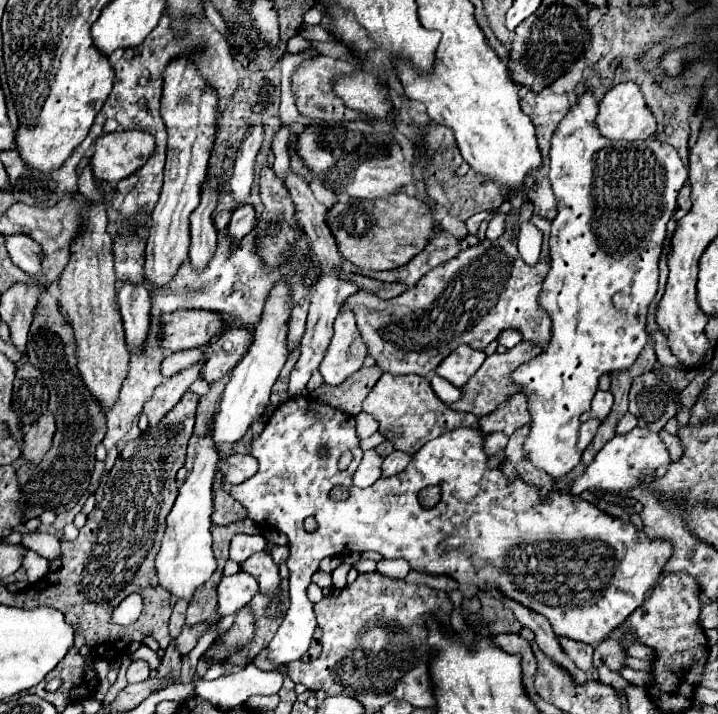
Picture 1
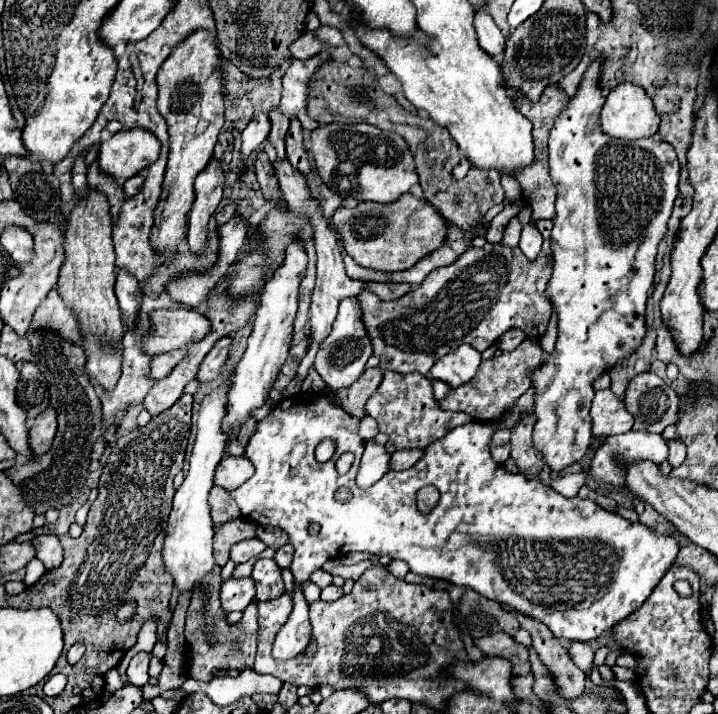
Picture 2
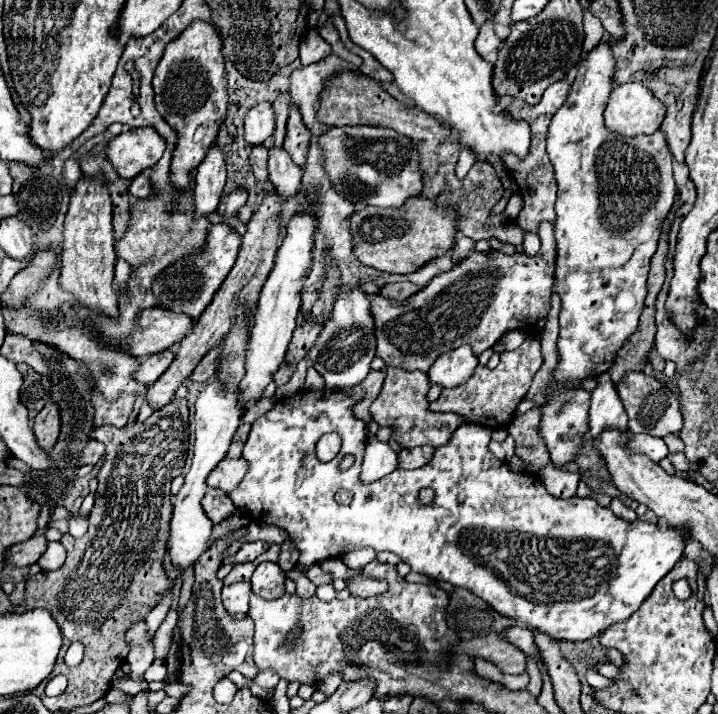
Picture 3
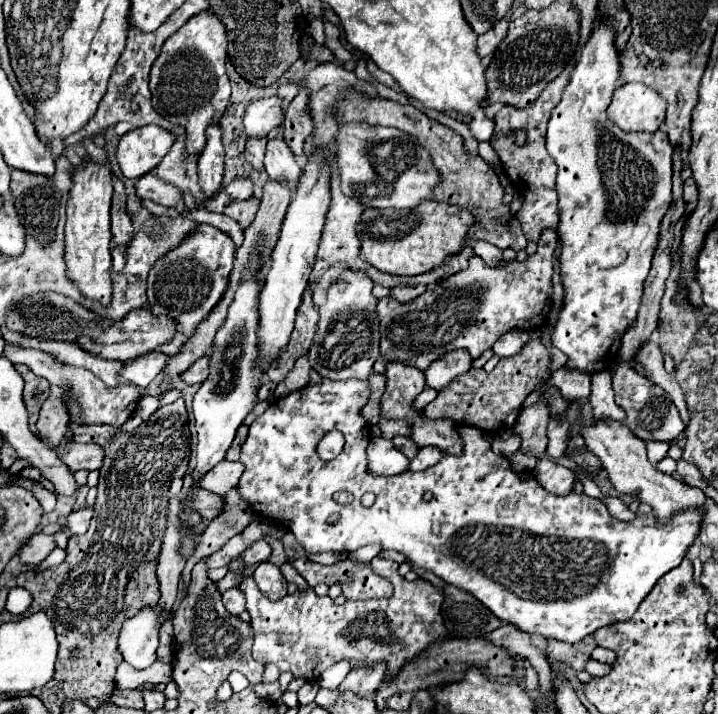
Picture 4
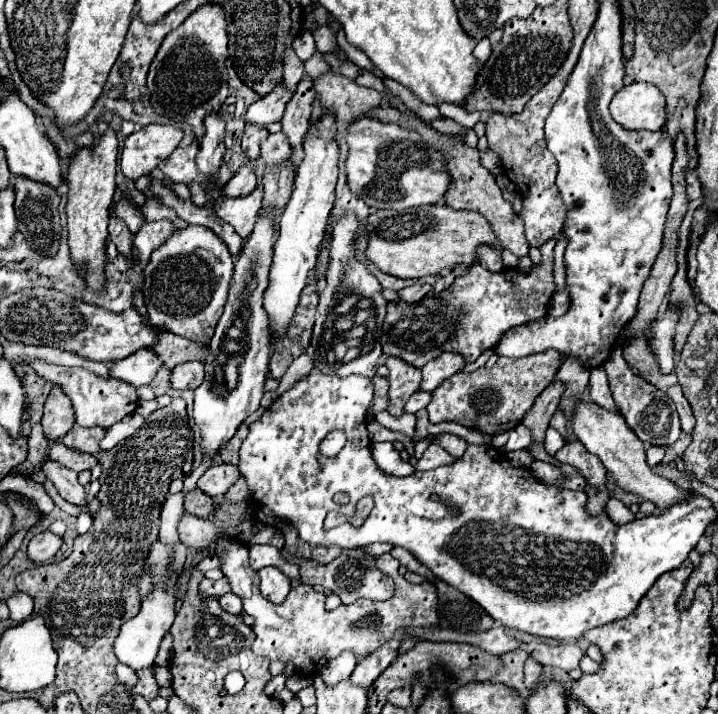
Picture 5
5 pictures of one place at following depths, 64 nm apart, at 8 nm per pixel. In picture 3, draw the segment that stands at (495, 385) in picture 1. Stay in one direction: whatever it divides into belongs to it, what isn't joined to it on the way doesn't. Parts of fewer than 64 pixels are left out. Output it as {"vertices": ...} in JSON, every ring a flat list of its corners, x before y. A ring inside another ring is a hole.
{"vertices":[[528,336,520,348,512,352,500,354,500,364,494,370,488,370,486,366,478,366,474,374,464,382,454,388,444,388,440,398,428,406,432,412,454,412,462,416,466,422,474,422,480,426,488,426,492,430,498,428,508,428,516,406,520,400,526,396,534,374,542,366,544,358,540,352,540,338,538,336]]}

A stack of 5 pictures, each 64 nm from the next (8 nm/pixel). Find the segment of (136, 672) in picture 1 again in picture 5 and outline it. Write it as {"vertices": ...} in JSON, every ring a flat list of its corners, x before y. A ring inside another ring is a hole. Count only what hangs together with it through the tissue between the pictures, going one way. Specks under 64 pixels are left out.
{"vertices":[[160,540,152,544,152,550,144,562,144,574,140,576,138,580,138,592,140,592,140,612,130,618,128,622,122,624,120,628,120,634,114,642,114,652,116,652,116,658,130,666,132,670,140,670,140,668,148,668,154,664,154,658,156,658,156,652,158,652,158,646,162,642,162,638,168,634,172,622,174,622,174,616,176,616,176,610,174,610,174,604,176,604,176,596,178,596,178,590,180,590,180,574,176,574,174,570,170,570,170,564,172,564,172,554,174,554,174,546,168,546,168,544,162,544]]}

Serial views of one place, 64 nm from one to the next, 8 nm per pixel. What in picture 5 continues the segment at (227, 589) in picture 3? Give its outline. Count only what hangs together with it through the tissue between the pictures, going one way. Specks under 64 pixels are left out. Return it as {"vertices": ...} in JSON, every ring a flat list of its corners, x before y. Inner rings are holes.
{"vertices":[[228,592,224,598,218,598,218,602,220,602,222,610,226,610,228,614,240,614,242,612,242,602,232,592]]}

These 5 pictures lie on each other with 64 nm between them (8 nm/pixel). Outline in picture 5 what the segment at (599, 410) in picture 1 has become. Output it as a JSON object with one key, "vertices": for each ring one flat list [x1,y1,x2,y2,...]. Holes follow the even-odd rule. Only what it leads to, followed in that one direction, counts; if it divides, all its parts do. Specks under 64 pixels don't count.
{"vertices":[[602,366,590,370,590,396,598,406,602,406,606,410,616,410,616,404,612,400,612,392,608,388,608,378,606,378]]}

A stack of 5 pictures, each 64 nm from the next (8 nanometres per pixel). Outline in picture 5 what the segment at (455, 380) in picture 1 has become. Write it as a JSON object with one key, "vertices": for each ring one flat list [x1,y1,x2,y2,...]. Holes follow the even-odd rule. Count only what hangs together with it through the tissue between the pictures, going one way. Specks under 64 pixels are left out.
{"vertices":[[440,354,440,358,430,360,428,364,422,366,422,382,420,388,426,392,432,392,440,382,444,382,446,378,450,378,452,374,456,374,458,370,462,370,464,366,464,358,460,358,458,354]]}

